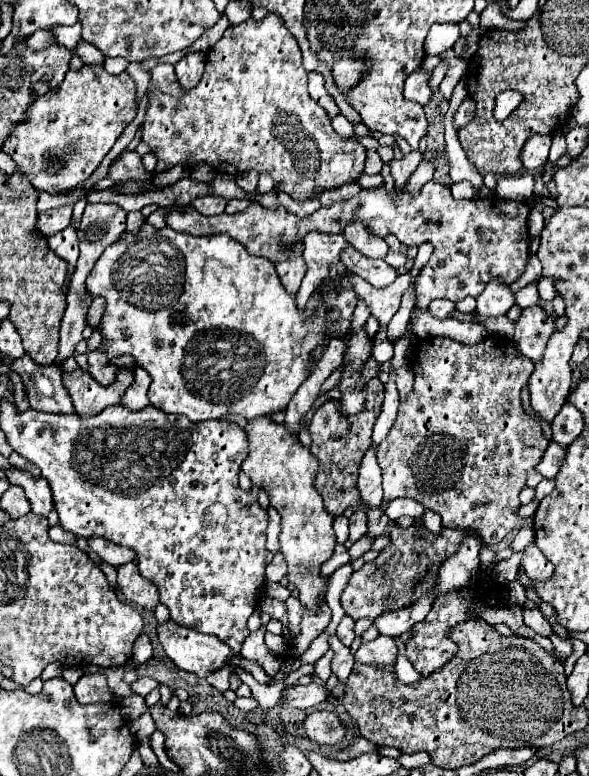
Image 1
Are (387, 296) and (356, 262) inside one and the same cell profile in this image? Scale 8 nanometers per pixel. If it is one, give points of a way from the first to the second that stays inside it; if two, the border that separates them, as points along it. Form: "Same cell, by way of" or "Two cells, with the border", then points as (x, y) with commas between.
Two cells, with the border (350, 273), (359, 275), (359, 278), (365, 279), (370, 285), (377, 288), (390, 286), (397, 279), (397, 276)

